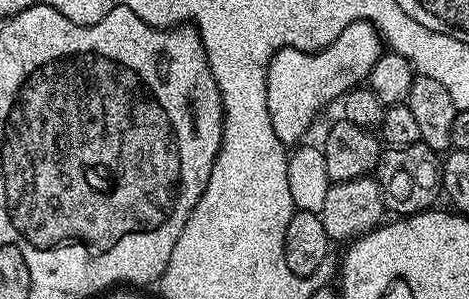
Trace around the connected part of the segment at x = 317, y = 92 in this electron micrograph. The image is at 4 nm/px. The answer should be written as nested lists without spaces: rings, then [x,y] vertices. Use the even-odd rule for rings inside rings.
[[[353,22],[336,36],[332,44],[322,50],[307,52],[285,46],[272,56],[266,81],[266,99],[272,116],[272,126],[283,144],[303,141],[306,129],[314,117],[329,102],[341,99],[351,90],[361,87],[369,79],[376,60],[384,53],[384,39],[373,22]]]

